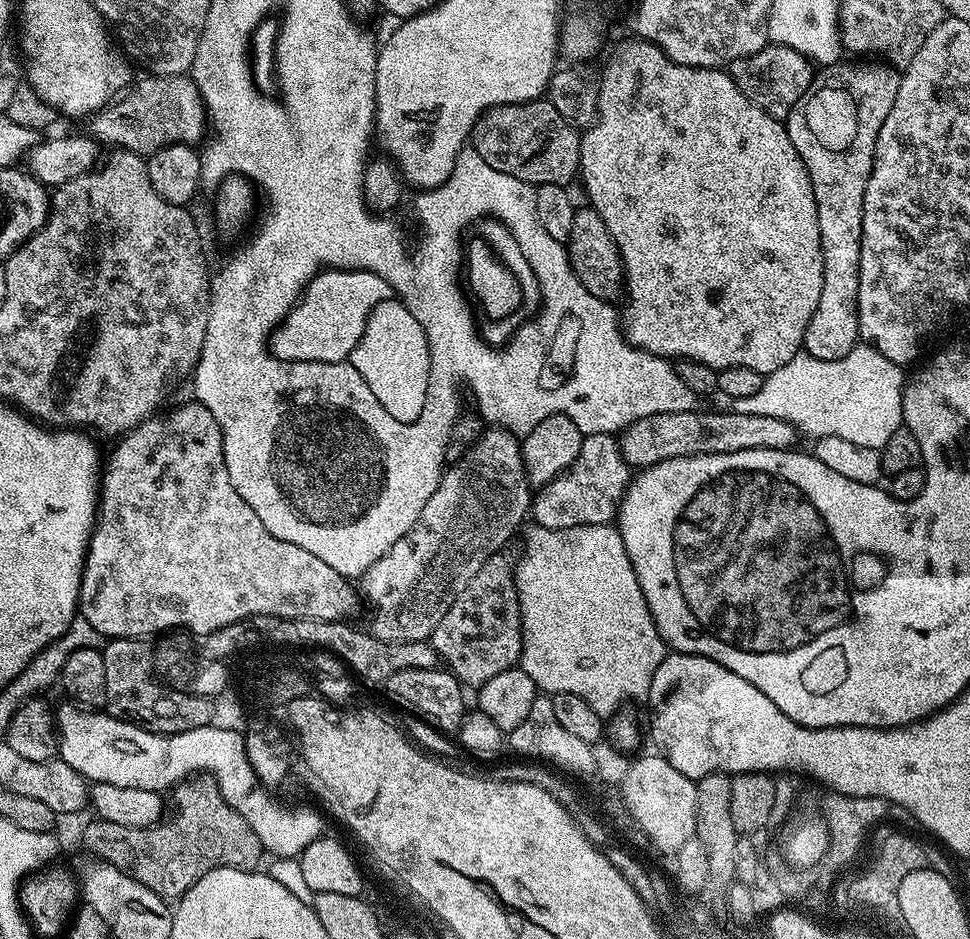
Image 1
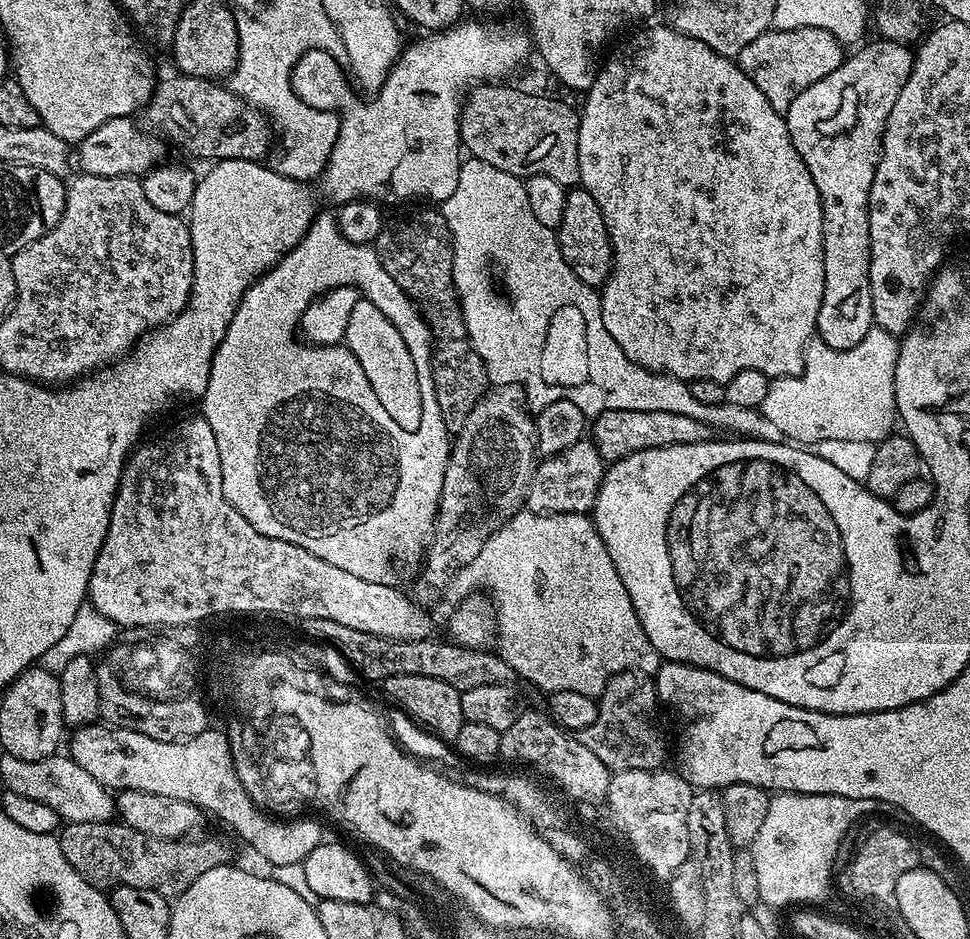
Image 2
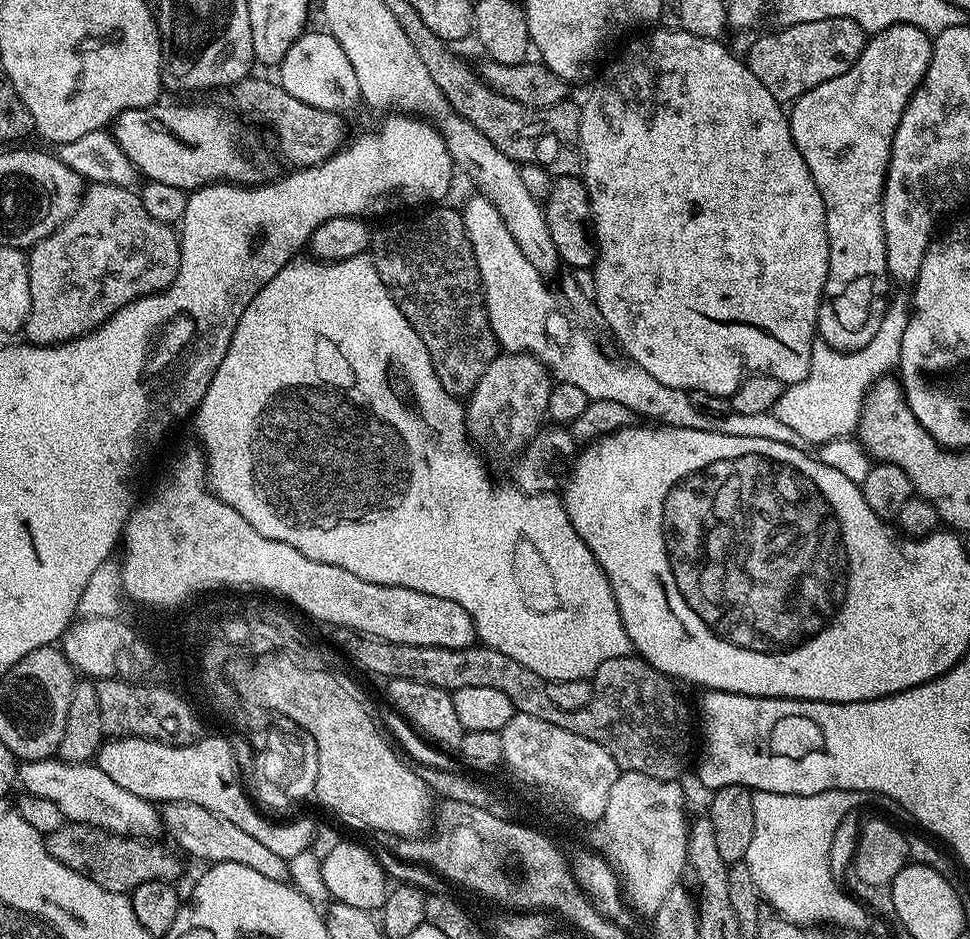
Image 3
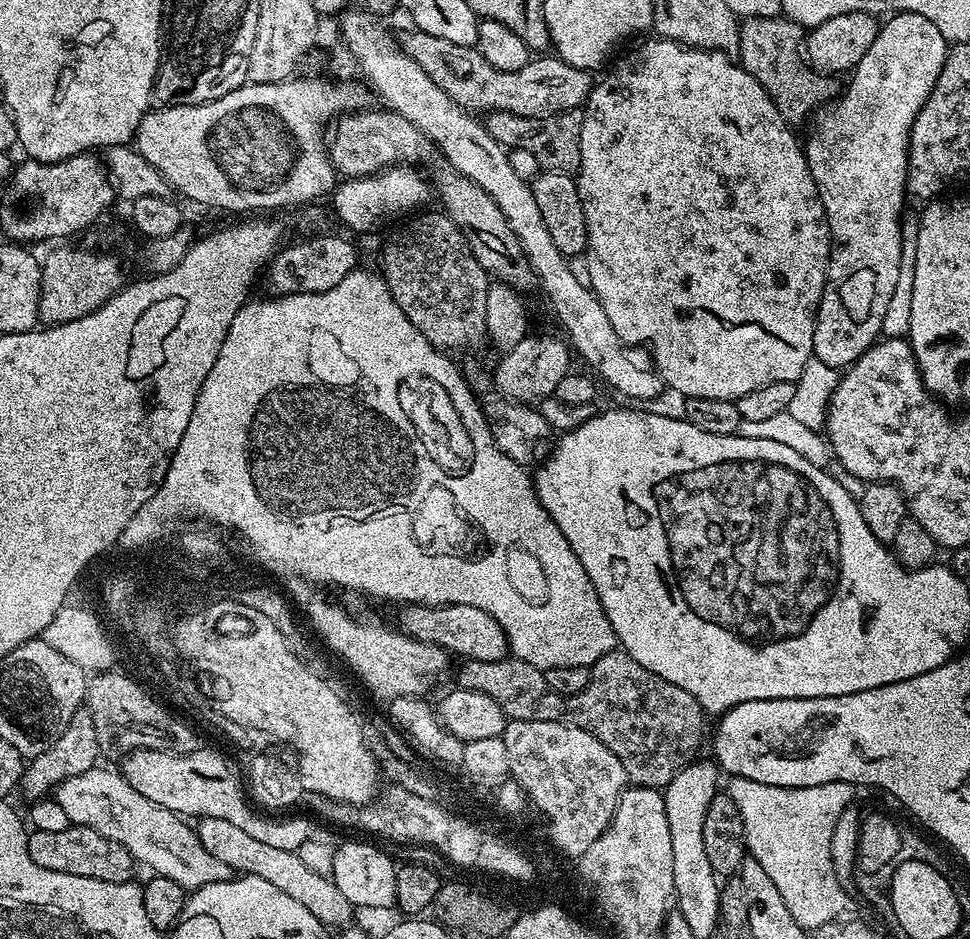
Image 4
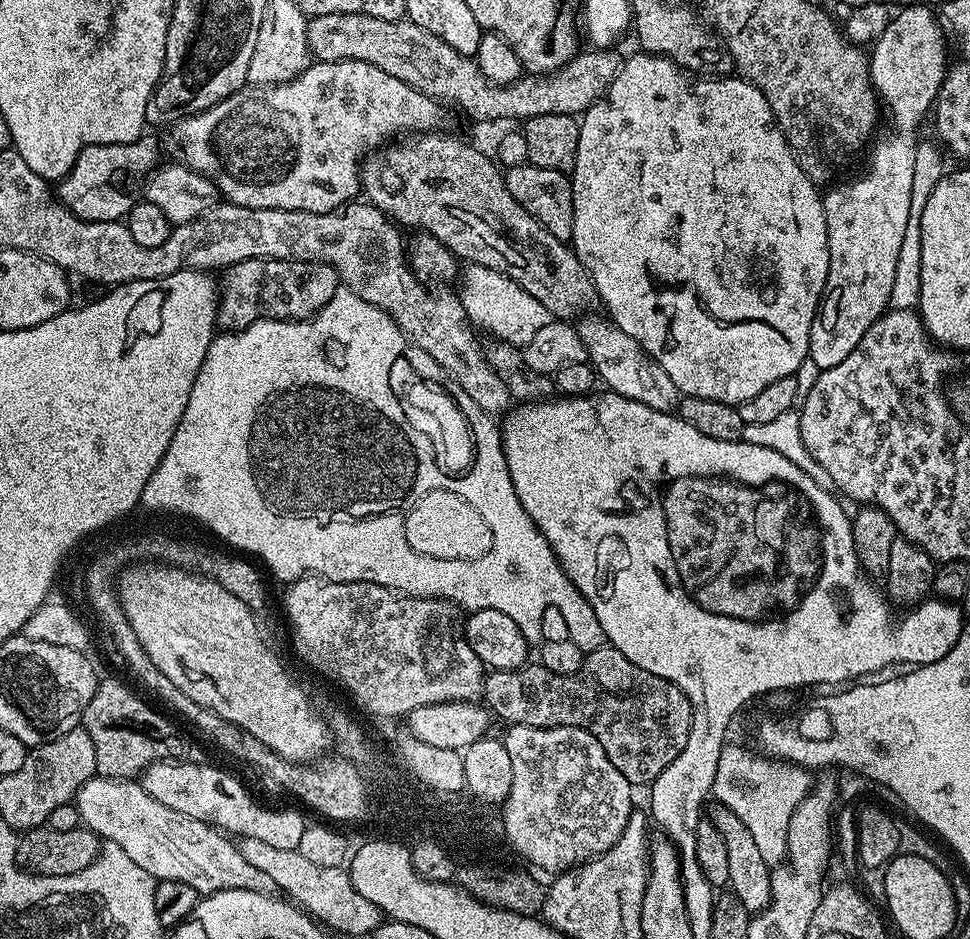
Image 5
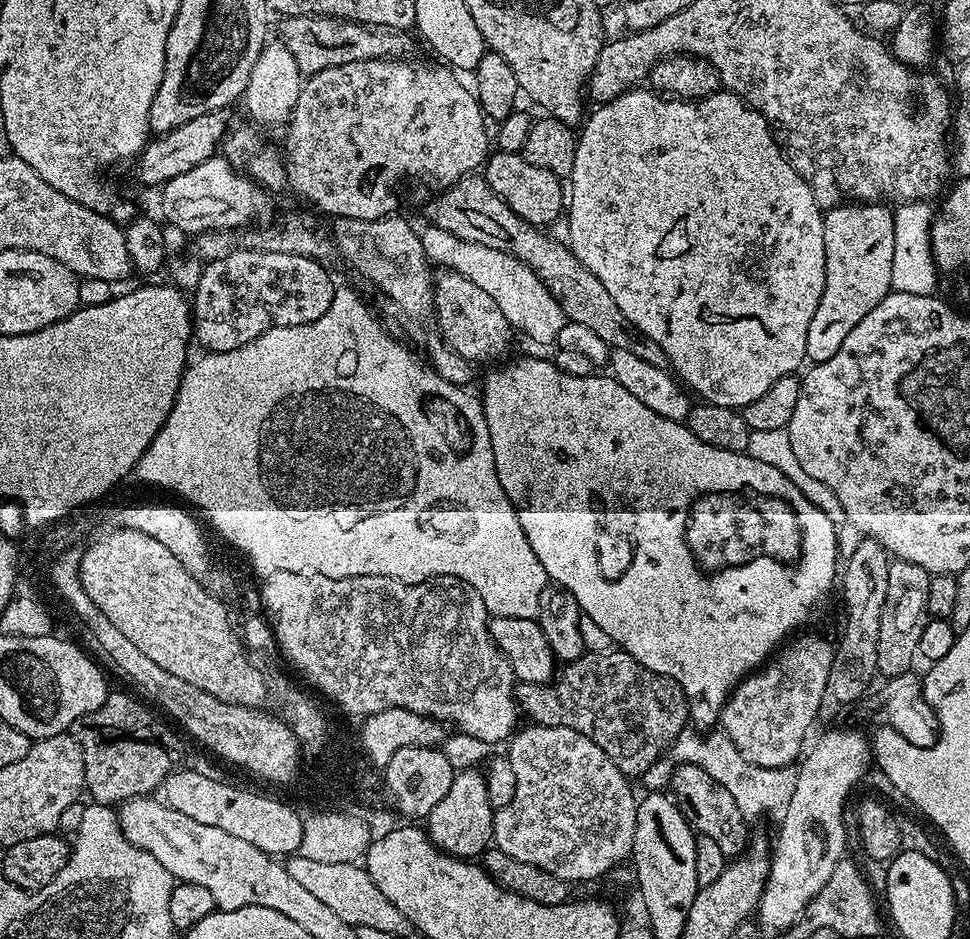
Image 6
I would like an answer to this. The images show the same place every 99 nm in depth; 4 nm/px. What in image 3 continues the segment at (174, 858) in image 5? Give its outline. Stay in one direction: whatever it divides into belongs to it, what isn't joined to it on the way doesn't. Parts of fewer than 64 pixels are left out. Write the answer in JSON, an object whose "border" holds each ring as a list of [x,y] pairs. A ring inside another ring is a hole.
{"border":[[[59,758],[26,760],[18,768],[18,784],[30,794],[50,798],[62,810],[65,821],[73,824],[89,824],[119,836],[156,838],[161,835],[160,814],[153,801],[130,794],[118,782],[110,782],[106,774],[92,762],[73,762]]]}

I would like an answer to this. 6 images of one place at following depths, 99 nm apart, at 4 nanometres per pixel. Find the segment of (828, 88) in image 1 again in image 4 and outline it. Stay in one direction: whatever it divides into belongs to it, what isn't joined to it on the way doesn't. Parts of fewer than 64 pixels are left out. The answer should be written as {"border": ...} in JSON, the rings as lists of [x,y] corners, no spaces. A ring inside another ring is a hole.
{"border":[[[896,12],[887,21],[881,23],[878,30],[878,38],[866,50],[862,62],[858,62],[851,69],[847,77],[848,85],[843,85],[842,91],[835,98],[828,101],[822,108],[816,109],[811,117],[812,133],[808,141],[803,141],[804,157],[808,159],[810,174],[814,178],[814,186],[818,186],[818,198],[822,198],[824,213],[828,219],[828,234],[832,238],[832,253],[828,255],[828,277],[824,283],[824,293],[820,299],[820,309],[816,311],[816,325],[814,326],[814,346],[812,355],[817,360],[826,362],[826,366],[837,370],[847,369],[849,364],[854,363],[870,345],[876,343],[884,330],[886,318],[886,306],[890,306],[890,298],[894,295],[894,286],[898,286],[898,270],[902,258],[902,246],[904,245],[905,233],[900,232],[900,215],[904,212],[904,200],[908,191],[908,143],[910,142],[910,130],[914,126],[914,118],[926,106],[926,98],[930,98],[930,90],[934,90],[934,82],[938,82],[938,74],[942,74],[942,66],[948,57],[949,43],[942,38],[940,31],[934,27],[934,22],[922,18],[922,14],[910,14],[909,12]]]}

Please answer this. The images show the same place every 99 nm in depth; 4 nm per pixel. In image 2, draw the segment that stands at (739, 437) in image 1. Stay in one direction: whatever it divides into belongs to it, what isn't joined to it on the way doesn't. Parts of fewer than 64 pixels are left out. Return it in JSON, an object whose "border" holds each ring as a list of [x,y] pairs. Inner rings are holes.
{"border":[[[606,410],[590,424],[590,439],[605,462],[620,460],[638,450],[706,442],[713,436],[713,429],[702,422],[694,422],[684,414],[666,414],[666,410]]]}

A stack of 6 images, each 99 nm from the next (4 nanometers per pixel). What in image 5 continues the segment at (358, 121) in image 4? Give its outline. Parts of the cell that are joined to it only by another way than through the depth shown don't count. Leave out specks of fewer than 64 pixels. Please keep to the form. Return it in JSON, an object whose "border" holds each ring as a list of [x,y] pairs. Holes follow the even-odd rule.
{"border":[[[439,131],[416,134],[411,138],[401,139],[399,142],[389,142],[385,144],[383,148],[371,153],[371,155],[363,161],[360,170],[360,183],[367,203],[374,205],[378,211],[384,213],[385,216],[391,218],[397,225],[403,226],[405,229],[408,227],[412,228],[411,230],[423,230],[431,234],[434,238],[438,238],[438,242],[445,244],[461,261],[467,262],[468,264],[477,264],[478,266],[493,268],[494,270],[498,270],[501,276],[508,276],[514,282],[518,282],[518,286],[522,286],[522,290],[526,290],[526,294],[538,298],[538,302],[542,302],[542,306],[546,306],[546,310],[555,319],[572,322],[577,318],[583,317],[585,313],[591,309],[588,307],[590,307],[592,303],[595,305],[598,300],[596,288],[592,285],[592,279],[586,270],[586,266],[582,266],[580,259],[576,257],[575,252],[572,251],[571,247],[569,247],[565,241],[554,238],[554,234],[550,234],[550,230],[546,230],[542,227],[539,222],[517,202],[514,198],[514,194],[510,194],[510,190],[506,190],[506,182],[504,181],[501,169],[498,167],[497,161],[493,159],[489,153],[488,157],[486,153],[479,152],[478,149],[471,148],[470,145],[463,144],[462,141],[455,140],[452,136],[440,135],[441,133]]]}

